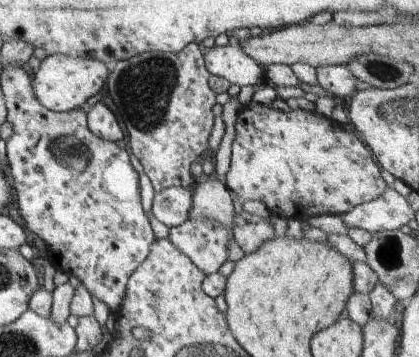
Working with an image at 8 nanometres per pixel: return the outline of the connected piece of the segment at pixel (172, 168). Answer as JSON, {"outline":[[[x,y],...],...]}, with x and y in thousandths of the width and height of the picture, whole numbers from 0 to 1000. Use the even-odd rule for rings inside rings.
{"outline":[[[473,120],[449,123],[425,148],[387,143],[339,146],[329,157],[286,168],[265,182],[260,202],[258,269],[277,303],[277,325],[296,342],[303,370],[301,401],[310,403],[315,431],[329,443],[344,482],[353,490],[370,538],[411,521],[449,527],[465,510],[453,468],[496,415],[496,389],[508,361],[511,297],[520,263],[499,241],[501,204],[487,179]]]}

